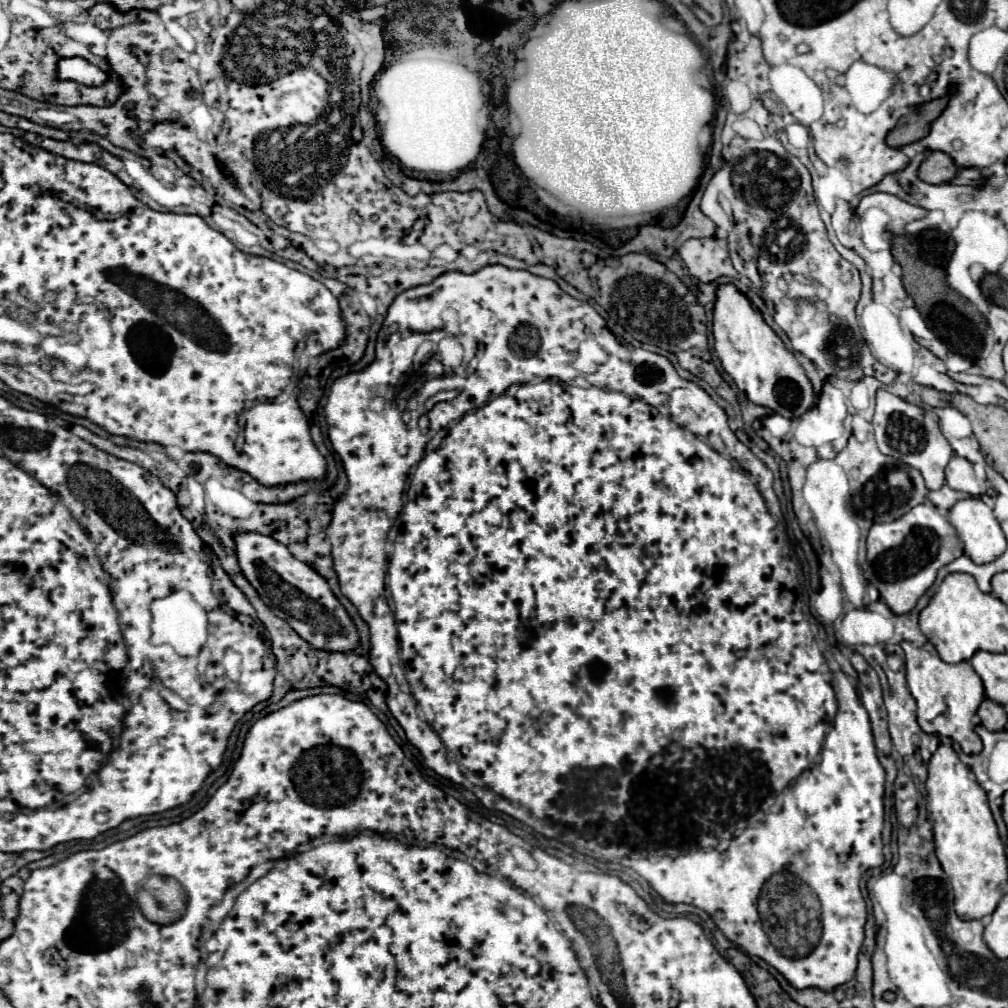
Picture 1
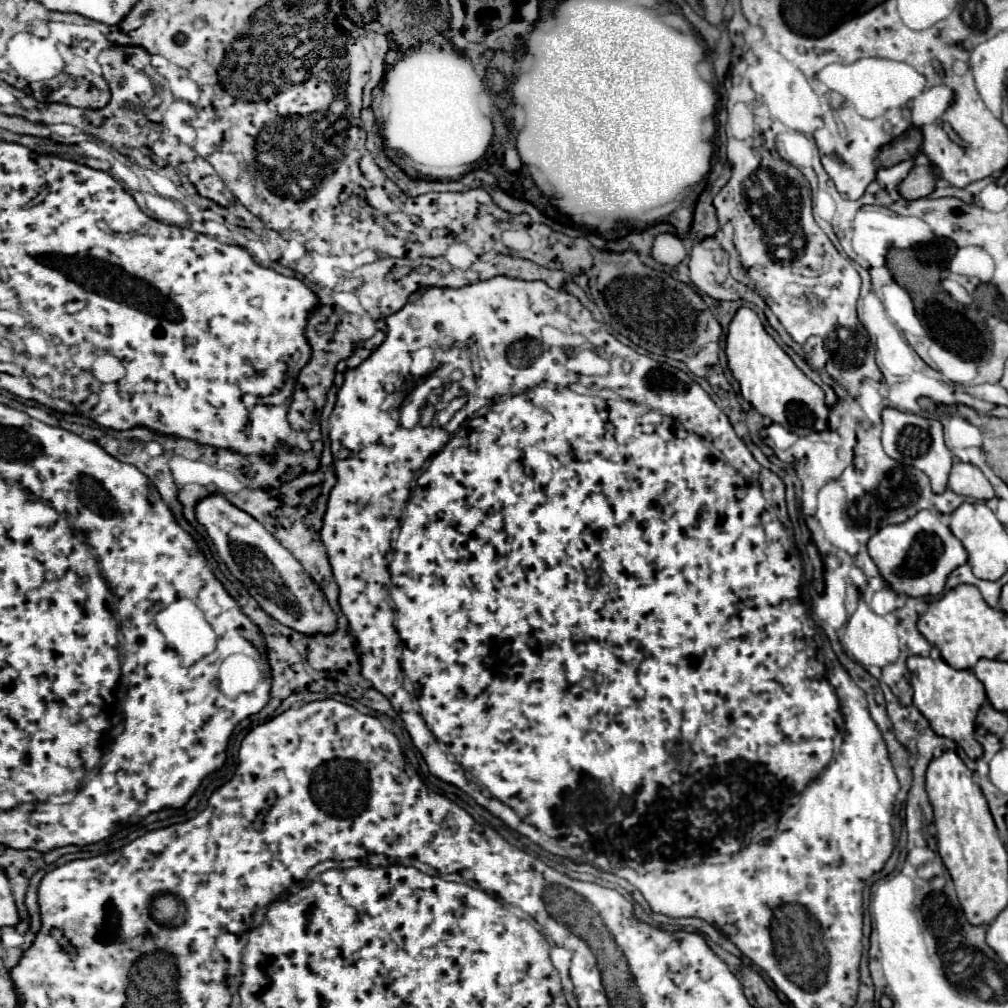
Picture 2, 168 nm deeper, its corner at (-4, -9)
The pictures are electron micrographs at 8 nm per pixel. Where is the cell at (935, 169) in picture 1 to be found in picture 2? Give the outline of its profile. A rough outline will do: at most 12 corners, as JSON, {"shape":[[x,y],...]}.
{"shape":[[932,165],[914,167],[900,183],[904,199],[922,199],[936,189]]}

